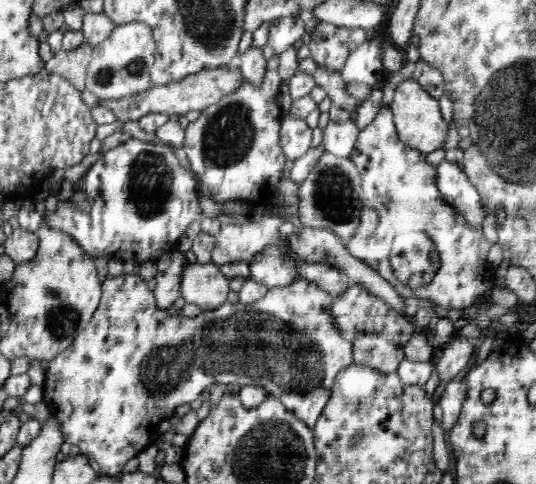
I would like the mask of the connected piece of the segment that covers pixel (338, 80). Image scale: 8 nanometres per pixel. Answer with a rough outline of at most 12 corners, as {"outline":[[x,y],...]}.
{"outline":[[317,67],[312,76],[332,105],[354,119],[361,101],[349,96],[340,72]]}

